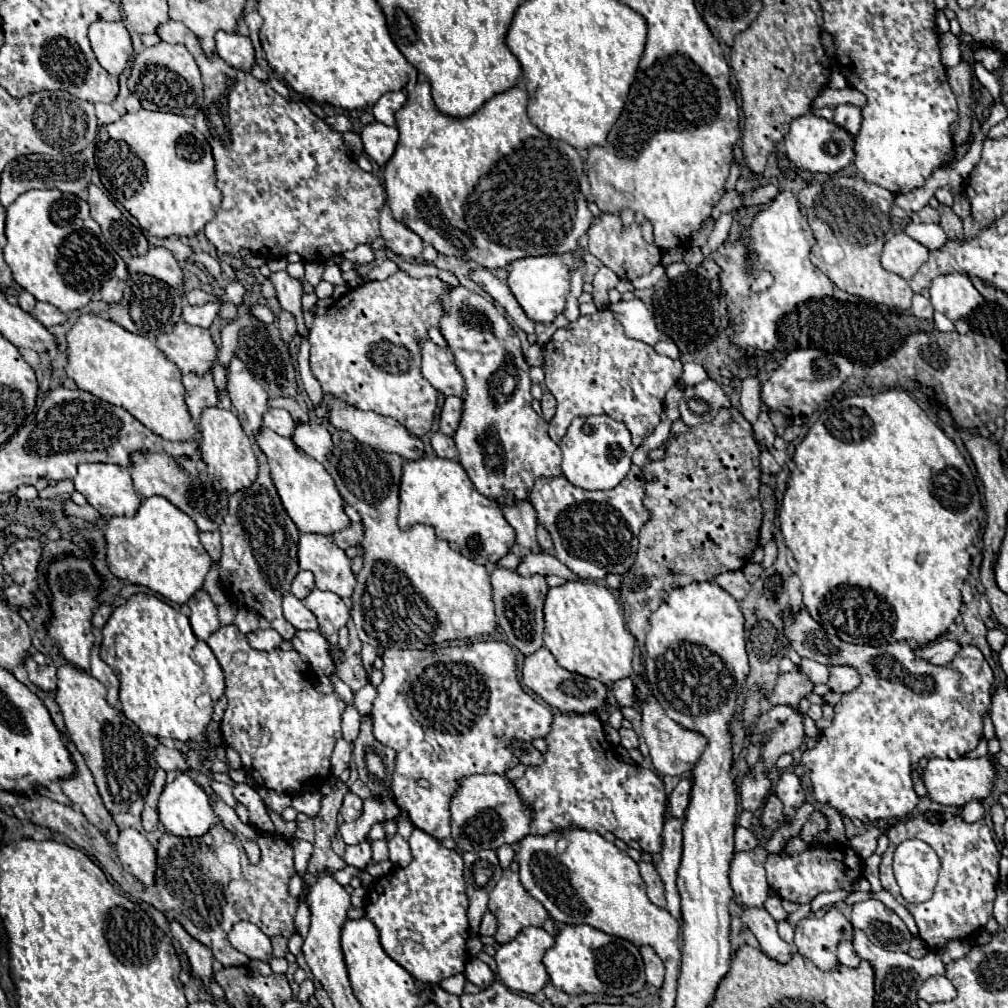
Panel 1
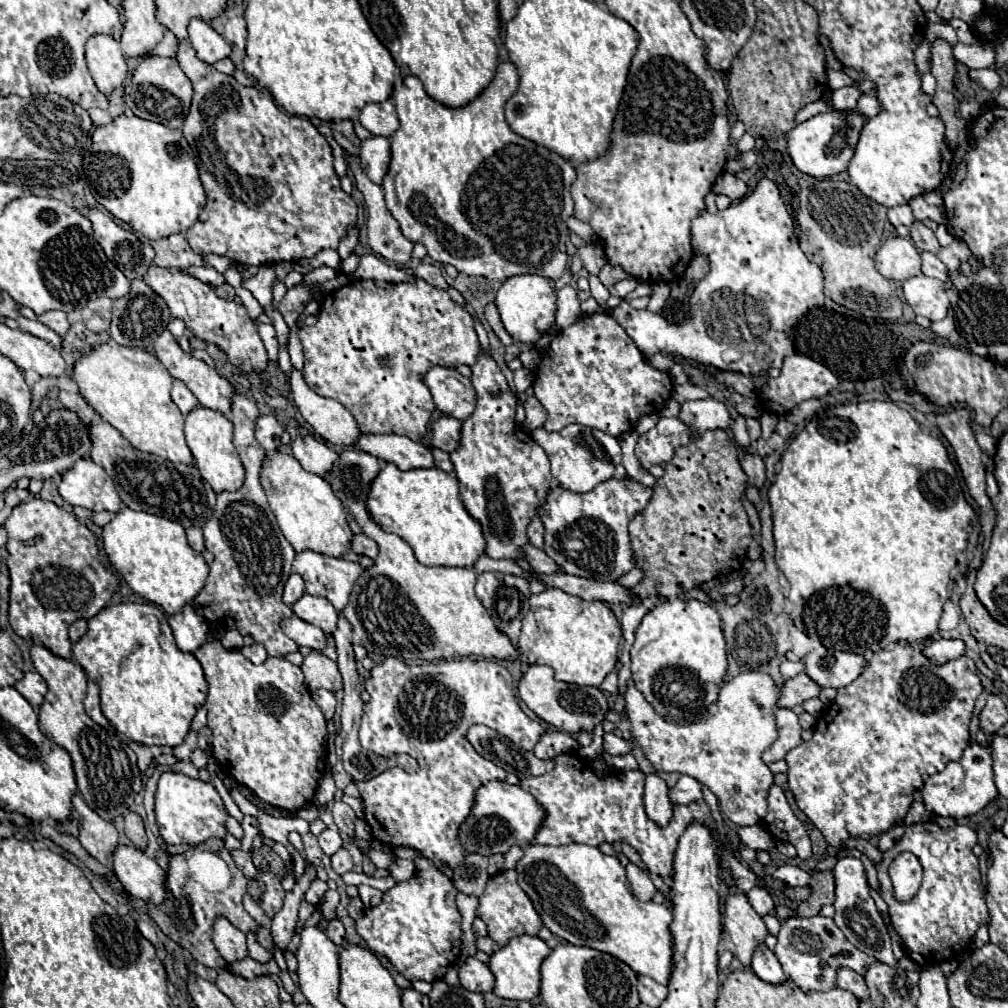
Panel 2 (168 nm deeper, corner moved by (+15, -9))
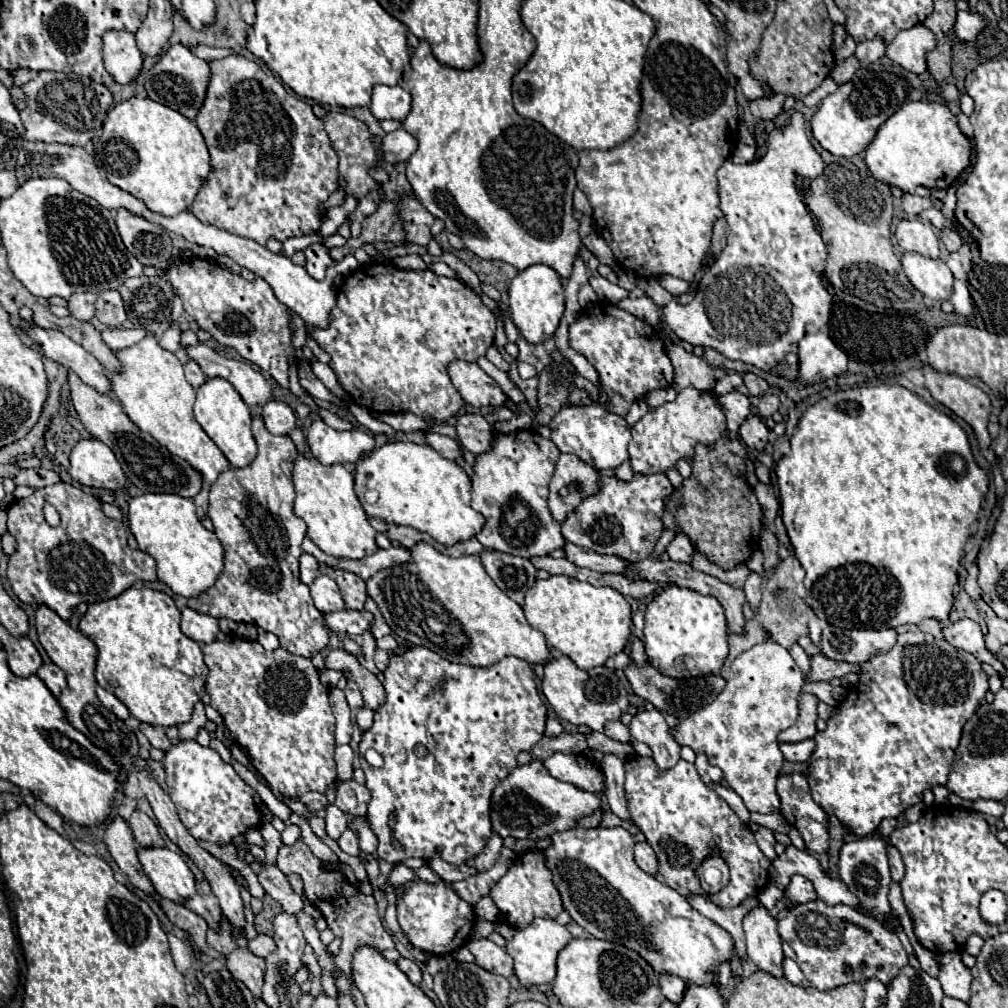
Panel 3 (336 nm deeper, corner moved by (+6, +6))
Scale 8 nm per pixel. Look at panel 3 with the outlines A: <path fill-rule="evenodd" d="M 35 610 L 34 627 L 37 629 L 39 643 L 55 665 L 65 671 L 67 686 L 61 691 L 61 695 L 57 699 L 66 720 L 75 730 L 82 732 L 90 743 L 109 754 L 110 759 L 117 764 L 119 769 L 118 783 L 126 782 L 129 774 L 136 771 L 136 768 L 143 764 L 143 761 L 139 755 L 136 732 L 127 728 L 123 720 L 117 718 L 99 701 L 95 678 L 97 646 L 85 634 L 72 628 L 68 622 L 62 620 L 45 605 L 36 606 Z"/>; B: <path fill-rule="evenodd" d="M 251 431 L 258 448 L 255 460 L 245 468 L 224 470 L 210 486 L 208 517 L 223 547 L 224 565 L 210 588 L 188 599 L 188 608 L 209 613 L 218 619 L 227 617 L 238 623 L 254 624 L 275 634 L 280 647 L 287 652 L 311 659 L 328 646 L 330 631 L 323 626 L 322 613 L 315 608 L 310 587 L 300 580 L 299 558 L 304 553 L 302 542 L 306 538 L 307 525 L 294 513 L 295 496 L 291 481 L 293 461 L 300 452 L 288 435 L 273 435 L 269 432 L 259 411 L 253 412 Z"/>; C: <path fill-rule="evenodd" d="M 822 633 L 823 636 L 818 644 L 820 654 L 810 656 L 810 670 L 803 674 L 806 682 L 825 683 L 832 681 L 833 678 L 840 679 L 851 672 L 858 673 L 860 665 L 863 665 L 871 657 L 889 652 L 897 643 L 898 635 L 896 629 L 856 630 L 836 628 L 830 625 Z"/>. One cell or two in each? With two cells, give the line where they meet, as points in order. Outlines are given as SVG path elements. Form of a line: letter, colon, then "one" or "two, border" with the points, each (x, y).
A: one
B: one
C: two, border (820, 654), (837, 661), (859, 665)

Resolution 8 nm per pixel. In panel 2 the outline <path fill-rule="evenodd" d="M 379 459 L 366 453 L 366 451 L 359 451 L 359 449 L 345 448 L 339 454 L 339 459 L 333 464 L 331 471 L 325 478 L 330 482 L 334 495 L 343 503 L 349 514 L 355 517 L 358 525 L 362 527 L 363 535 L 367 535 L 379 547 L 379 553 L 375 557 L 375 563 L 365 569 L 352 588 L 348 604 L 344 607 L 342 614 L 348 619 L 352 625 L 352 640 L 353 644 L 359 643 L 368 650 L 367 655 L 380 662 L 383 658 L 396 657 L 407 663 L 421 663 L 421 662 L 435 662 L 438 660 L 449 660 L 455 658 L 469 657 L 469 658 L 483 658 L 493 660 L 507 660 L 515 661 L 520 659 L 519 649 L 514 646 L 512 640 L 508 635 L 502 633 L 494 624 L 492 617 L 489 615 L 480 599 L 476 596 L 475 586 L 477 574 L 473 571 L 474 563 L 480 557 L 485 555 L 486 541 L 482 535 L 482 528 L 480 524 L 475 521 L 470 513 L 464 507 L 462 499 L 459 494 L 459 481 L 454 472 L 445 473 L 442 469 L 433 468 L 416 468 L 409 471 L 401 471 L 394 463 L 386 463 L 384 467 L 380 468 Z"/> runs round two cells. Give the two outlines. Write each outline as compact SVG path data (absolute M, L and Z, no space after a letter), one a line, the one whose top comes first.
M355 447L345 448L325 476L334 495L362 527L363 535L367 535L379 547L375 563L358 577L348 604L342 611L352 625L353 644L362 645L368 650L367 655L376 662L387 657L396 657L407 663L462 657L520 659L517 646L496 627L476 596L477 574L473 568L422 565L404 539L396 534L385 533L368 515L368 490L380 467L379 459L374 455Z
M386 463L370 483L366 510L385 533L396 534L404 539L422 565L473 568L480 555L485 555L486 541L482 528L464 507L459 494L459 481L454 472L445 473L437 467L401 471L394 463Z

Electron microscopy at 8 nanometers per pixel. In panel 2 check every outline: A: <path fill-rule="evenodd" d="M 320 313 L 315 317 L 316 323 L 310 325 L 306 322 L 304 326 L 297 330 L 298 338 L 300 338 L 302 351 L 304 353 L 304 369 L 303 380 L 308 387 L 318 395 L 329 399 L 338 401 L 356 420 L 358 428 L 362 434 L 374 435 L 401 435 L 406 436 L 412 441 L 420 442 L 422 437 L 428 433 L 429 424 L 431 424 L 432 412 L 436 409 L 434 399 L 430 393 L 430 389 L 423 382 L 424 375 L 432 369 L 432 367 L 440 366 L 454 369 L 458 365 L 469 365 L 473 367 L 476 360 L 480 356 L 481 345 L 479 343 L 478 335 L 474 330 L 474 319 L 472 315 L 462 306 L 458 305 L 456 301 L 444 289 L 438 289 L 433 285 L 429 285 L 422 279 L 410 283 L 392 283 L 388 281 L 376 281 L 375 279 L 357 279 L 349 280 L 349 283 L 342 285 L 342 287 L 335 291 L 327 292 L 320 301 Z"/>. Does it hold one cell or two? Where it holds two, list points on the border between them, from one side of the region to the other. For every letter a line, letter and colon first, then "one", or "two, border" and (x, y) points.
A: one

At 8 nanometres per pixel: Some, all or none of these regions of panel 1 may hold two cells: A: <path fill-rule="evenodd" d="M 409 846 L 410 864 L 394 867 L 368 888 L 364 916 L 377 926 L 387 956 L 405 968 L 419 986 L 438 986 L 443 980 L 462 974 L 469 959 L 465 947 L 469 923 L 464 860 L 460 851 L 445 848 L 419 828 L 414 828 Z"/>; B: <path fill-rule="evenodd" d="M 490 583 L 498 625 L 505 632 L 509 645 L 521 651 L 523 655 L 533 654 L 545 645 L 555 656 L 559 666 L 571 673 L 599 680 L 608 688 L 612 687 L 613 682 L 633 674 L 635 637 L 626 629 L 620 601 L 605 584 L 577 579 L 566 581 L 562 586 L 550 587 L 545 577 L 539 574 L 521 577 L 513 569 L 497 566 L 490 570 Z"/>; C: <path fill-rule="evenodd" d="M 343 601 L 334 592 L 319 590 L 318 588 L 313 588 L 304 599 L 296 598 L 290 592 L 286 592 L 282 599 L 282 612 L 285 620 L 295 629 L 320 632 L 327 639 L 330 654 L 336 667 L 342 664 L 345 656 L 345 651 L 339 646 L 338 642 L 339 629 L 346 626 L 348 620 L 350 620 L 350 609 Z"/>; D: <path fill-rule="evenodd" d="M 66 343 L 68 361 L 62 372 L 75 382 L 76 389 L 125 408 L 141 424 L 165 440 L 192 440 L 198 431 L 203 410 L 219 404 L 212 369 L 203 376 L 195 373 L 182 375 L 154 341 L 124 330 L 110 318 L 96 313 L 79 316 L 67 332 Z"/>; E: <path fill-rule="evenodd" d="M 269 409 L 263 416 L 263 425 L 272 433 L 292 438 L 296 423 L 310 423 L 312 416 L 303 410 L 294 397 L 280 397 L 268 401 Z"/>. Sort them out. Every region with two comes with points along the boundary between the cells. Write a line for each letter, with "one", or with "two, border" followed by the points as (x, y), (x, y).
A: one
B: two, border (549, 586), (543, 602), (544, 625), (542, 640), (544, 644)
C: two, border (302, 599), (302, 603), (315, 616), (318, 630)
D: two, border (182, 375), (184, 404), (188, 414), (197, 423)
E: two, border (269, 407), (284, 409), (295, 423)

